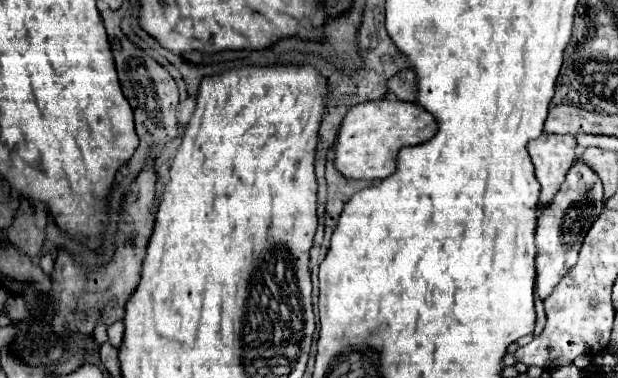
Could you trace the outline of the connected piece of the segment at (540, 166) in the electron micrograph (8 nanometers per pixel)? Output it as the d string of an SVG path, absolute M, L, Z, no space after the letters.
M543 133L539 139L529 143L529 155L535 165L535 175L541 185L539 211L547 207L553 199L555 191L563 183L571 163L575 163L575 137L573 135L547 135Z

